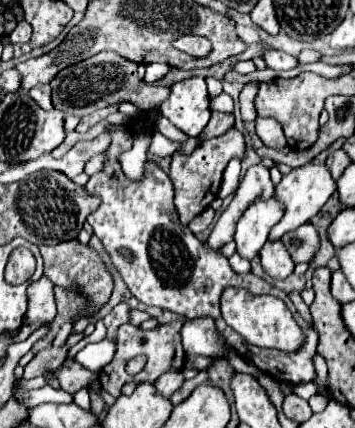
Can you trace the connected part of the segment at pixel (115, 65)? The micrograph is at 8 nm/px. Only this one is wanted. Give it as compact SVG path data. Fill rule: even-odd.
M100 52L92 58L86 58L78 64L64 68L54 76L54 80L50 82L52 104L54 108L60 108L66 114L76 114L76 116L88 116L90 112L96 112L100 108L106 108L110 104L120 104L120 102L130 102L140 110L150 110L168 98L170 88L162 84L146 84L138 76L136 68L138 64L118 56L116 52Z

